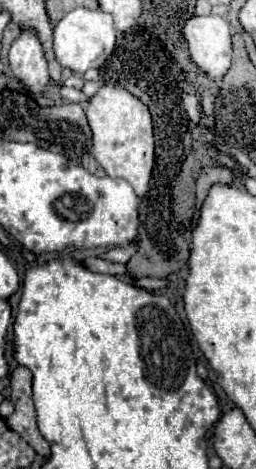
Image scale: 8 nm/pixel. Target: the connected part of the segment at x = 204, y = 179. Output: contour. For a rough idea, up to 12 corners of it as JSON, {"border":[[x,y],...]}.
{"border":[[204,167],[196,179],[196,209],[212,183],[232,183],[226,167]]}

